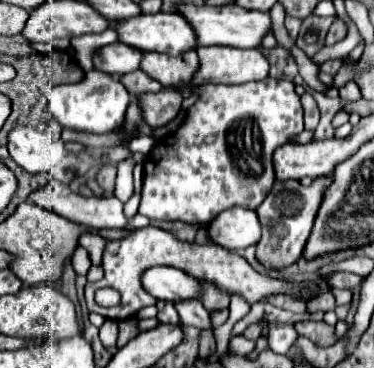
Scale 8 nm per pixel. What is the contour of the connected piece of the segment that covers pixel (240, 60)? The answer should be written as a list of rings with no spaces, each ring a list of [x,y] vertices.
[[[198,47],[200,57],[198,77],[194,77],[194,85],[202,85],[202,81],[214,83],[248,83],[262,81],[268,77],[270,63],[264,53],[244,51],[236,47]]]

